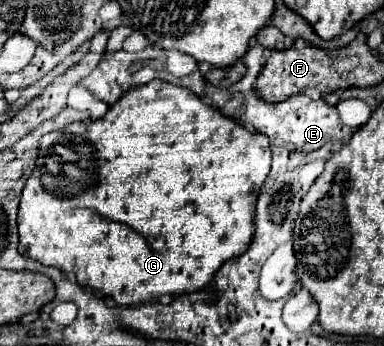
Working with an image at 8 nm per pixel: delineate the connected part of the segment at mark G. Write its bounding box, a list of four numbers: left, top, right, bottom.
[19,81,271,305]

